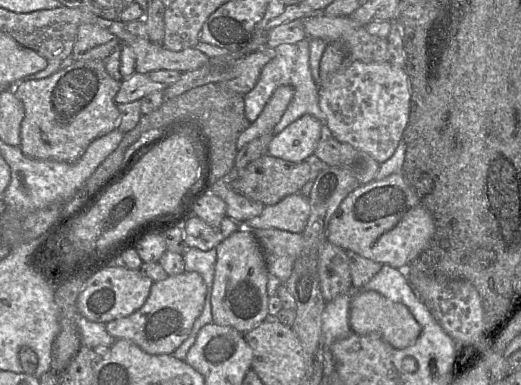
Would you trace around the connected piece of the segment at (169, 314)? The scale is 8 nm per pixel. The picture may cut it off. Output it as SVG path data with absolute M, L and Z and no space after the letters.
M184 272L154 282L145 304L128 317L106 324L107 332L116 340L127 339L149 354L172 354L190 335L196 319L201 315L207 287L197 272Z

